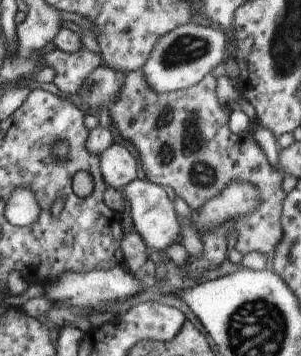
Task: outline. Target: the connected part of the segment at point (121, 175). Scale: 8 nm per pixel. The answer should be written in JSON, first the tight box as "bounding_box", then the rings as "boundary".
{"bounding_box":[99,143,136,189],"boundary":[[[112,143],[99,153],[99,170],[105,185],[120,189],[136,178],[136,163],[122,145]]]}

